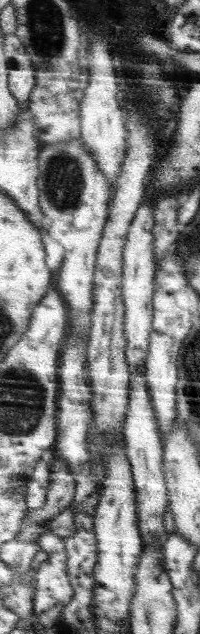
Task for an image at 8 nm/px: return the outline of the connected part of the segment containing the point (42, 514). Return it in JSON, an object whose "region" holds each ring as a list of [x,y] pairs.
{"region":[[[63,462],[64,467],[60,472],[53,474],[53,485],[49,490],[46,505],[40,509],[28,510],[25,519],[27,526],[34,523],[43,524],[47,519],[54,519],[72,507],[77,496],[77,475],[72,472],[69,463]]]}

